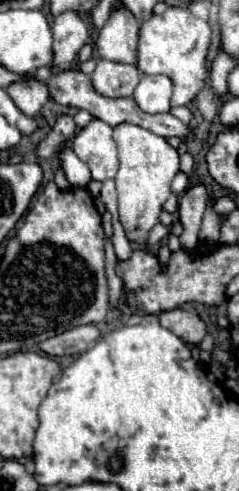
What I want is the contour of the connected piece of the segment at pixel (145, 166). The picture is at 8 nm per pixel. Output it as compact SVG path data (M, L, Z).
M119 124L113 128L113 140L117 142L119 150L119 172L115 176L117 182L117 206L119 206L119 220L125 228L129 242L143 244L149 250L147 238L149 230L159 224L159 214L163 212L163 204L167 202L171 190L169 184L179 172L179 154L175 148L167 144L163 136L157 136L141 126L135 124Z

